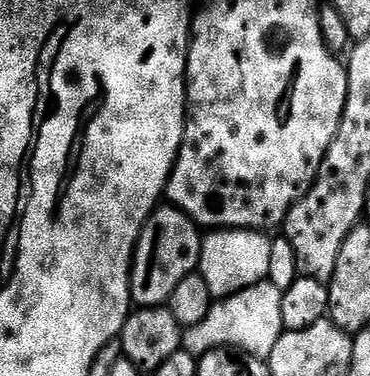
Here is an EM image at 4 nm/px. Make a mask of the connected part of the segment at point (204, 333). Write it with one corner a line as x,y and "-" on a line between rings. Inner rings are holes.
269,282
249,285
249,289
241,289
241,293
233,293
229,297
212,302
205,321
197,321
197,325
186,328
183,333
182,350
202,357
210,351
234,349
245,355
255,355
266,360
273,353
273,345
284,333
281,321
281,301
283,292
277,285

